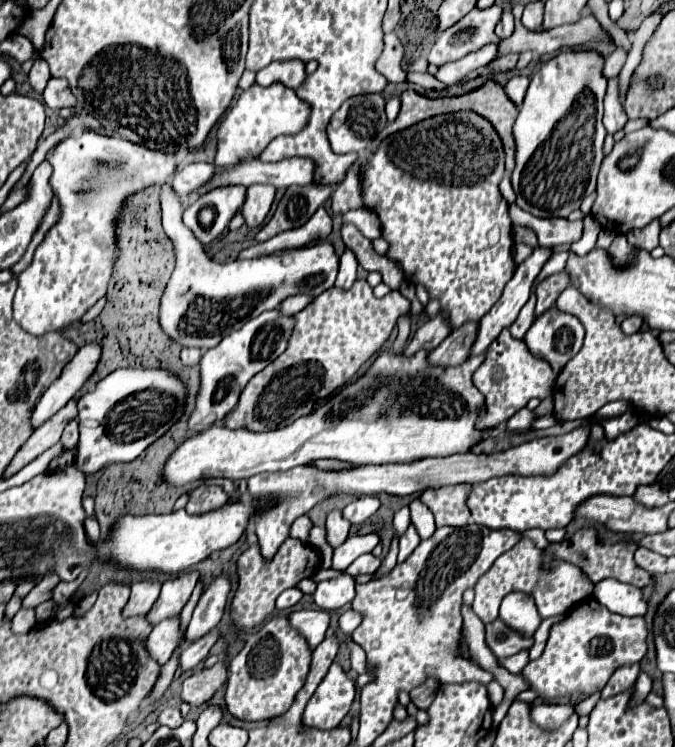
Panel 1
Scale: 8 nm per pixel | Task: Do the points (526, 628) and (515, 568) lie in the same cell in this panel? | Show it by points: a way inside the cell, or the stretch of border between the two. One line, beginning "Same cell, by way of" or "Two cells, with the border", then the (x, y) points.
Two cells, with the border (498, 618), (503, 599), (509, 593), (521, 592), (533, 597), (542, 620)

